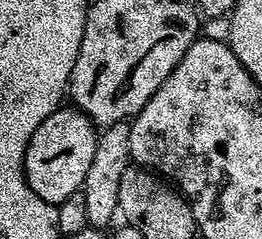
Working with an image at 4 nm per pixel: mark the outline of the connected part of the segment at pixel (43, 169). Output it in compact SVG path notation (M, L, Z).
M60 107L33 131L25 151L25 179L45 203L58 207L69 195L80 192L85 183L85 175L89 171L89 163L93 163L93 151L97 151L97 127L80 109Z

